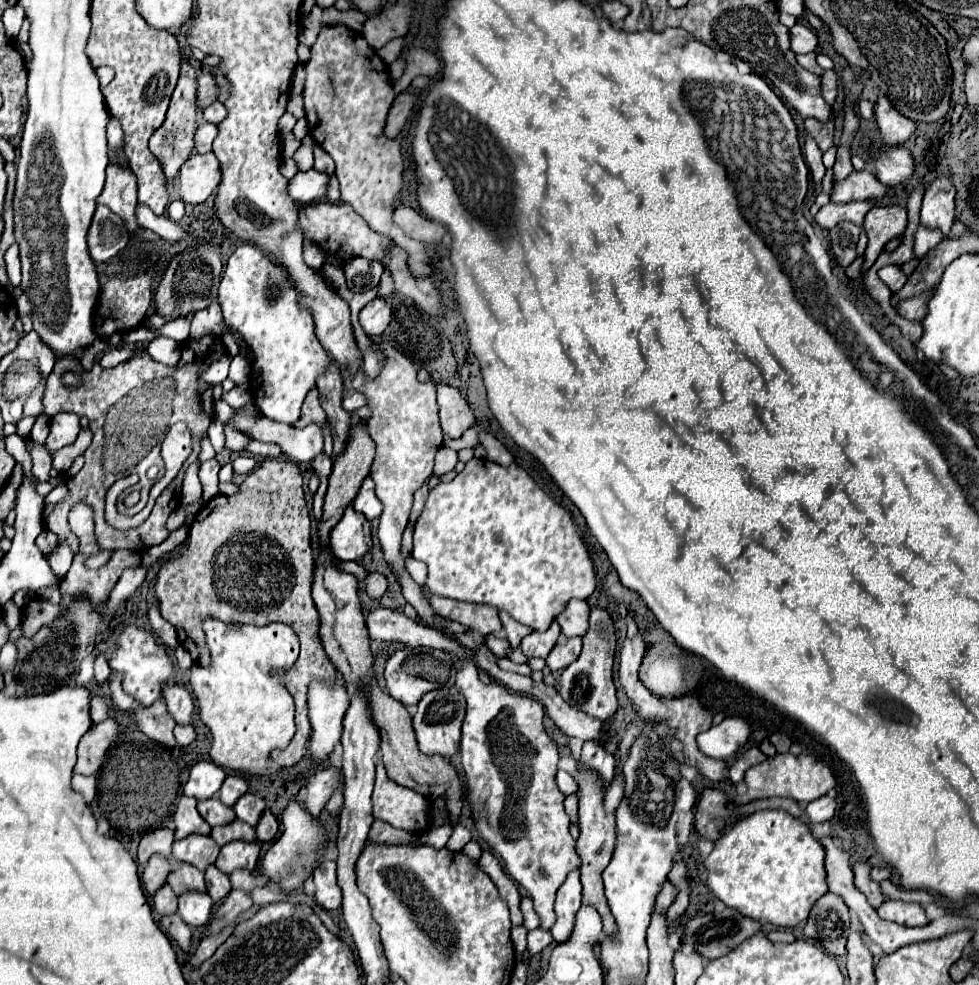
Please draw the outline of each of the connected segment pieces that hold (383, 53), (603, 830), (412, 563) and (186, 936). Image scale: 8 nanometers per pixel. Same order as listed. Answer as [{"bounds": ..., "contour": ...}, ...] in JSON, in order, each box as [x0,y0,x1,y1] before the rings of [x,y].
[{"bounds":[377,37,405,65],"contour":[[[395,37],[395,39],[391,39],[383,49],[379,49],[377,55],[379,55],[387,65],[391,65],[391,63],[397,59],[397,55],[401,53],[403,45],[405,45],[405,37]]]},{"bounds":[575,763,615,933],"contour":[[[577,763],[575,779],[579,783],[579,827],[581,835],[577,839],[577,853],[581,857],[581,883],[583,883],[583,901],[587,905],[593,905],[599,915],[603,917],[603,933],[615,933],[615,919],[609,911],[605,889],[603,889],[603,877],[601,873],[611,861],[613,849],[615,849],[615,813],[605,813],[605,785],[601,777],[591,771],[589,767],[583,769],[583,765]]]},{"bounds":[405,557,427,585],"contour":[[[407,557],[405,565],[407,565],[407,571],[411,573],[411,577],[419,585],[425,585],[425,581],[427,581],[427,565],[421,563],[421,561],[417,561],[417,559],[413,559],[413,557]]]},{"bounds":[159,913,191,951],"contour":[[[177,913],[161,917],[159,927],[161,927],[171,939],[175,939],[177,945],[179,945],[183,951],[189,951],[189,947],[191,947],[191,927],[185,925],[185,921],[181,921],[181,917],[179,917]]]}]

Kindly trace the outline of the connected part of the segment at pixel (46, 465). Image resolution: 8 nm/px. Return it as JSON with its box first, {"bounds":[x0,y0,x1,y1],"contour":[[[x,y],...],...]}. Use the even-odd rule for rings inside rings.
{"bounds":[31,445,51,481],"contour":[[[35,445],[31,449],[31,459],[33,459],[33,473],[41,475],[41,481],[49,481],[51,455],[45,453],[45,447],[43,445]]]}

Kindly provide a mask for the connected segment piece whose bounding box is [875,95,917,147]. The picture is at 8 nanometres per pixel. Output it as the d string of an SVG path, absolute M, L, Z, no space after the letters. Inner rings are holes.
M883 95L879 97L879 101L875 105L875 121L879 125L881 139L887 147L903 145L917 131L917 125L913 121L909 121L907 117L903 117L897 109L893 109L891 103L887 101L887 97L883 97Z

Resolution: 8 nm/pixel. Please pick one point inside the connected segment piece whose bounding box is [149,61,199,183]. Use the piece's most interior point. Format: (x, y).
(174, 142)

